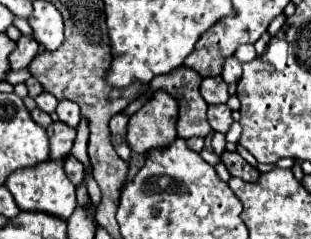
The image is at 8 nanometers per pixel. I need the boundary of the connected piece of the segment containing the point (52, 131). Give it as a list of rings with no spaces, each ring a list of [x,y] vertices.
[[[62,121],[52,123],[48,129],[48,139],[50,139],[50,159],[52,161],[62,161],[70,155],[70,149],[74,145],[74,137],[76,131],[68,129],[68,125],[64,125]]]

